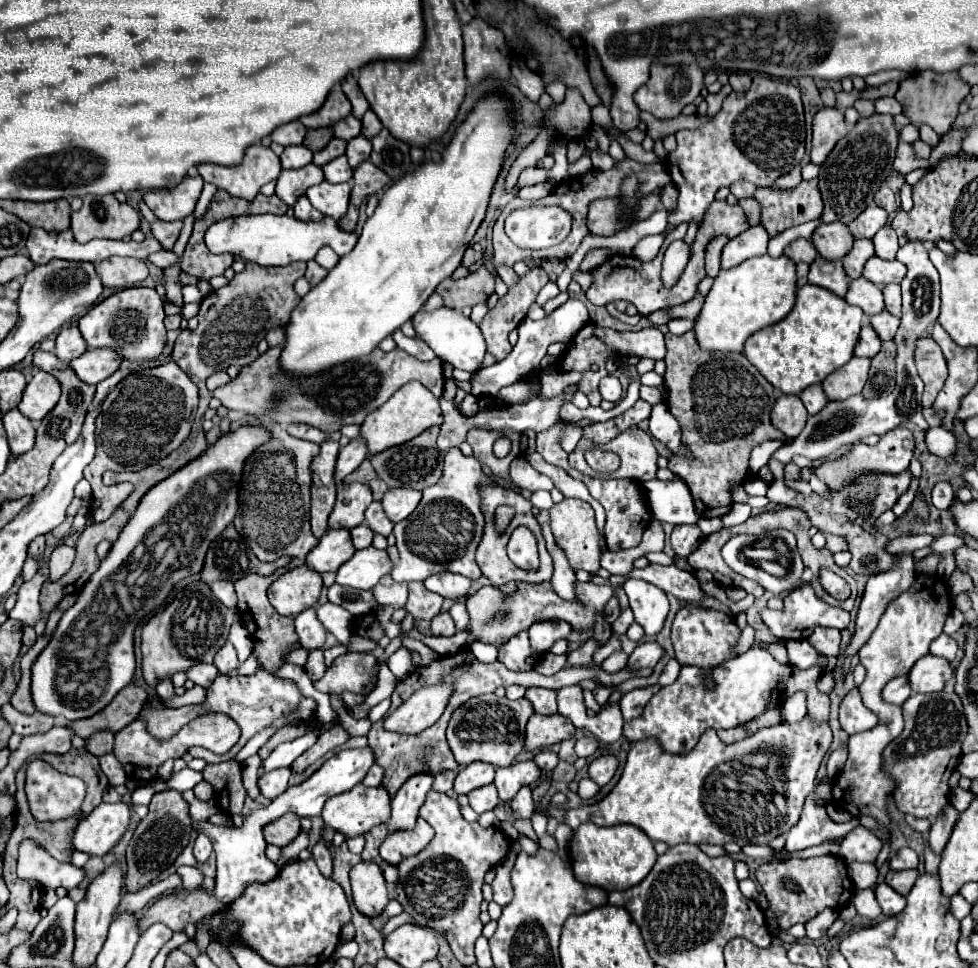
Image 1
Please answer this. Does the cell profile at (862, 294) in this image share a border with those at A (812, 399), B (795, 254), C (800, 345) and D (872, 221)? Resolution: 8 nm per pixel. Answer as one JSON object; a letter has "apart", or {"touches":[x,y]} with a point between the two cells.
{"A":"apart","B":"apart","C":{"touches":[855,305]},"D":"apart"}

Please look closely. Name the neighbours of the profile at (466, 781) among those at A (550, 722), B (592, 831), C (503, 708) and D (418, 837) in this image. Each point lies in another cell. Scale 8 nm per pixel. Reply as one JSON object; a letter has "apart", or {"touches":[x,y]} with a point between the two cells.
{"A":"apart","B":"apart","C":{"touches":[478,761]},"D":"apart"}

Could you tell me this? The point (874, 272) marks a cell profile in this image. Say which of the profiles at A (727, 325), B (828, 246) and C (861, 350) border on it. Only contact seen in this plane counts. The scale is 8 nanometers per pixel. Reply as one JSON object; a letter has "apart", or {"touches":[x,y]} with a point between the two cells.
{"A":"apart","B":"apart","C":"apart"}

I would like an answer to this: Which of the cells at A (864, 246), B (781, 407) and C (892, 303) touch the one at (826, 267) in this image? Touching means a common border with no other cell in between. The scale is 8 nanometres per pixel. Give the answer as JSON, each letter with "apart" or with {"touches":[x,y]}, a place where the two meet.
{"A":{"touches":[844,270]},"B":"apart","C":"apart"}

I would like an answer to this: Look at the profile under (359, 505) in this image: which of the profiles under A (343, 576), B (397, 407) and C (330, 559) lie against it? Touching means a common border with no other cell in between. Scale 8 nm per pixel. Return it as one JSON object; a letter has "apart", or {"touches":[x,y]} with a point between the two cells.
{"A":"apart","B":"apart","C":{"touches":[339,528]}}

